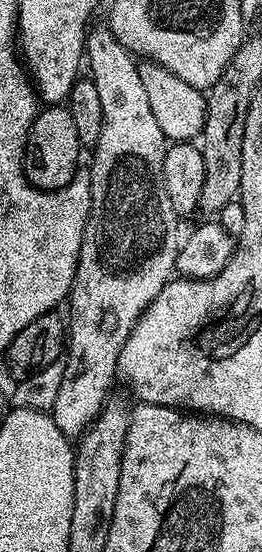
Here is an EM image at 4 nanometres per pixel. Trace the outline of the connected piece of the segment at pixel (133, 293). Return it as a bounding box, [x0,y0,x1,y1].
[51,23,179,439]

